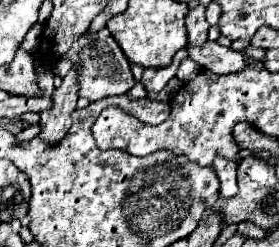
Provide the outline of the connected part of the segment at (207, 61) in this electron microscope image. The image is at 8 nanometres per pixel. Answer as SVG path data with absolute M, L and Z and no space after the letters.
M210 40L202 48L188 46L188 56L196 60L202 68L212 70L216 74L230 74L230 72L240 72L242 68L246 68L242 52L224 48L218 42L210 42Z

